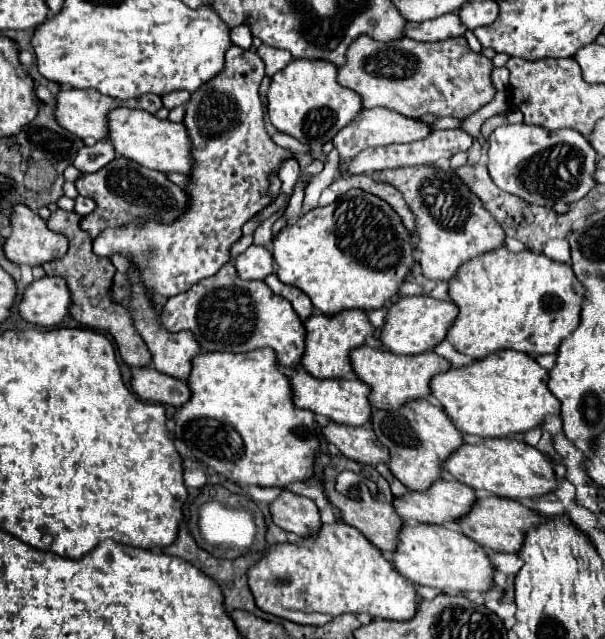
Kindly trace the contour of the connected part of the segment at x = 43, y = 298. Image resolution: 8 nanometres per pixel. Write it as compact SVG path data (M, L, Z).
M44 277L26 287L18 311L28 323L54 329L70 317L70 303L72 297L66 281L62 281L62 277Z

